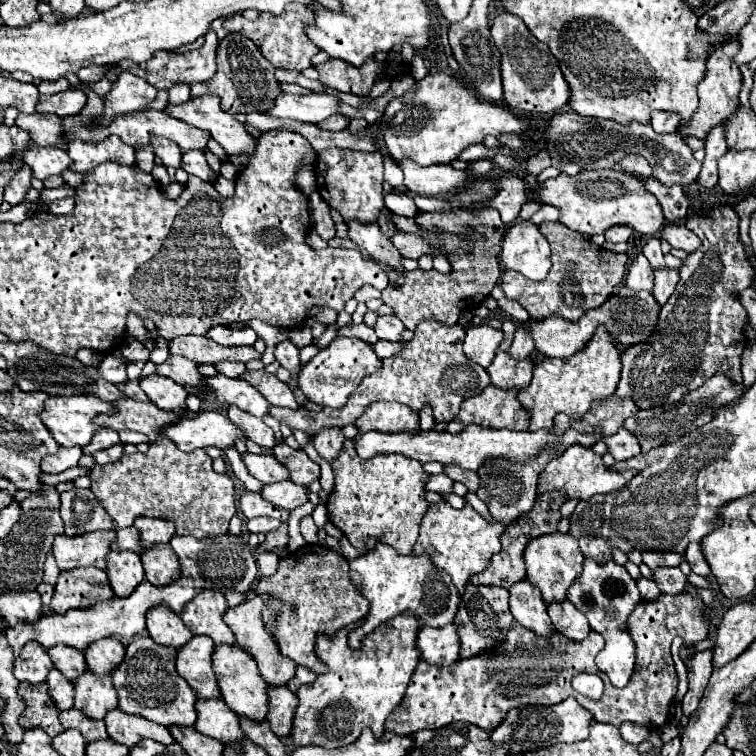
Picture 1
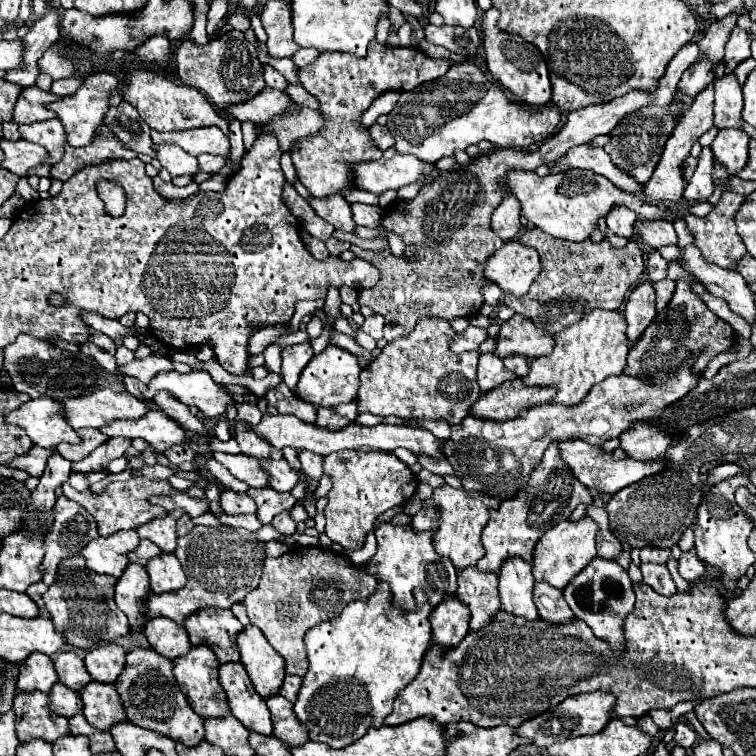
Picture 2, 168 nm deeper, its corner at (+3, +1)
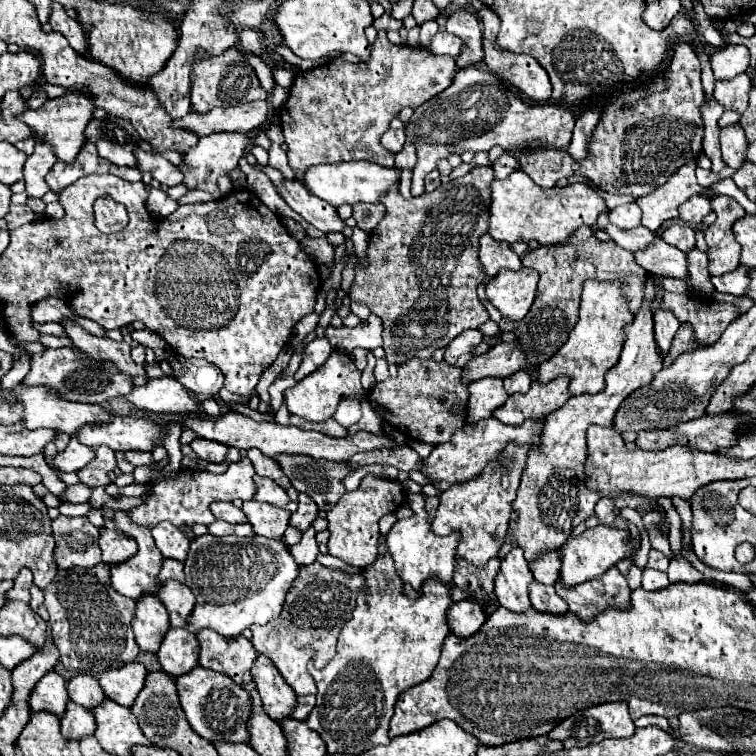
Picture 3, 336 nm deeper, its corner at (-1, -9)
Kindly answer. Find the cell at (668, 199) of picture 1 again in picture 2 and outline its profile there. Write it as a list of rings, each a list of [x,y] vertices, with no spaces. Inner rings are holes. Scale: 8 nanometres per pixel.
[[[590,143],[578,145],[574,149],[570,149],[566,155],[562,155],[554,167],[552,173],[564,173],[568,169],[590,169],[598,175],[608,177],[616,187],[620,187],[622,191],[634,193],[634,191],[642,191],[642,185],[638,185],[632,177],[626,177],[608,157],[608,153],[602,147],[592,147]]]

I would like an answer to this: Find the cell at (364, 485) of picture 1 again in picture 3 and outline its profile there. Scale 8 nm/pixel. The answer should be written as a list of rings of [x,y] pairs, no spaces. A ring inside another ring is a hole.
[[[368,473],[360,487],[356,491],[344,493],[342,499],[330,509],[326,515],[330,541],[328,541],[328,553],[342,559],[344,563],[364,569],[370,563],[374,563],[376,547],[378,547],[378,521],[382,515],[396,511],[400,505],[406,503],[406,491],[398,481],[392,479],[380,479],[372,473]]]

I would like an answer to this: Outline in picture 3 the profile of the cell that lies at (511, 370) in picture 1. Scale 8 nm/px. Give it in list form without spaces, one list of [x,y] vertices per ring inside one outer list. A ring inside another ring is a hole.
[[[486,377],[478,379],[478,383],[470,383],[470,401],[468,401],[468,421],[476,423],[480,419],[492,417],[494,409],[504,405],[508,399],[502,379]]]

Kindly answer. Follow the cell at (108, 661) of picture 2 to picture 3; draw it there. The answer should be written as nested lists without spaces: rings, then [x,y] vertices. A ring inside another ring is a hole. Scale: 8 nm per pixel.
[[[126,663],[120,669],[110,669],[98,677],[100,687],[108,699],[130,707],[144,687],[146,669],[140,663]]]

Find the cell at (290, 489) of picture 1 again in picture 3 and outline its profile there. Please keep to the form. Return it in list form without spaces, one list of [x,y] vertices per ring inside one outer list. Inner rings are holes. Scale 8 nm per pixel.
[[[244,501],[242,511],[248,517],[248,523],[254,527],[256,535],[264,535],[268,539],[280,539],[288,527],[290,511],[262,503],[262,501]]]

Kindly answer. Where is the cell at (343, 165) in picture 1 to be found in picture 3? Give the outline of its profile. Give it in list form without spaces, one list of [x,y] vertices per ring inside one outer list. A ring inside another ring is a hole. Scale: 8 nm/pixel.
[[[378,33],[368,63],[348,63],[336,59],[332,63],[296,73],[294,85],[290,89],[288,101],[280,107],[280,125],[288,145],[288,163],[298,181],[308,167],[320,163],[342,163],[342,161],[372,161],[382,167],[394,165],[394,155],[380,145],[382,133],[388,129],[390,121],[402,107],[418,107],[444,91],[456,75],[454,57],[438,57],[426,49],[412,49],[408,45],[392,45],[386,33]]]

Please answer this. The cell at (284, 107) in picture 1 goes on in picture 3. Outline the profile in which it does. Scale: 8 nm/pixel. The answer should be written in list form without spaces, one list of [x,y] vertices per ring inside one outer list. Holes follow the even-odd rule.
[[[266,101],[258,103],[246,103],[238,107],[226,107],[226,109],[212,109],[208,113],[194,113],[190,111],[174,127],[190,129],[198,135],[210,135],[210,133],[220,133],[220,131],[230,131],[230,133],[250,133],[264,123],[268,123],[266,115],[270,113],[270,107]]]

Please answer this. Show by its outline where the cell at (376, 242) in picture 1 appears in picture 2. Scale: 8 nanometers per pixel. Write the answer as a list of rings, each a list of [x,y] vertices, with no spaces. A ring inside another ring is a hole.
[[[332,195],[332,197],[322,197],[322,199],[320,197],[310,197],[308,203],[318,217],[332,223],[336,229],[352,233],[352,229],[356,227],[354,219],[352,219],[350,205],[344,201],[342,195]]]

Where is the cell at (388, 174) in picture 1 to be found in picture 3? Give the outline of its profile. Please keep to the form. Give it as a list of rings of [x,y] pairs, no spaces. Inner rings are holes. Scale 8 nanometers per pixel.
[[[406,143],[404,149],[396,155],[396,169],[412,169],[416,163],[416,151],[412,147],[412,143]]]

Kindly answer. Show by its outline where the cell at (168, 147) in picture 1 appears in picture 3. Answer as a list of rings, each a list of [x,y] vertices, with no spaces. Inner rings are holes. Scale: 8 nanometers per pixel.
[[[104,117],[92,119],[86,127],[86,137],[90,143],[98,145],[98,155],[114,165],[134,167],[134,151],[140,147],[140,137],[136,137],[134,125],[126,119]]]

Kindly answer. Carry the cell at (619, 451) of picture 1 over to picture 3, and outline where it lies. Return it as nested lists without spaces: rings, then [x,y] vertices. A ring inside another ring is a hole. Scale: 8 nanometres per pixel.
[[[724,413],[724,415],[702,415],[700,419],[694,419],[694,421],[686,421],[686,423],[680,423],[672,429],[656,429],[656,431],[640,431],[638,437],[636,437],[636,445],[638,449],[648,449],[648,451],[662,451],[666,447],[672,447],[672,445],[684,445],[684,447],[694,447],[698,451],[716,451],[720,447],[730,447],[736,443],[736,429],[746,429],[750,427],[752,423],[746,419],[746,417],[740,417],[740,415],[732,415],[732,413]]]

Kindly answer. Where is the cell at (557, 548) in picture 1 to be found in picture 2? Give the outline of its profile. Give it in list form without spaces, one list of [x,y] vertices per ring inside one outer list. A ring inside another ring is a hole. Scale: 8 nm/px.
[[[582,517],[580,521],[562,521],[560,525],[548,529],[548,533],[542,535],[534,549],[534,579],[546,581],[556,589],[564,589],[572,577],[576,577],[594,557],[596,557],[596,541],[600,535],[598,523],[594,523],[590,517]]]

